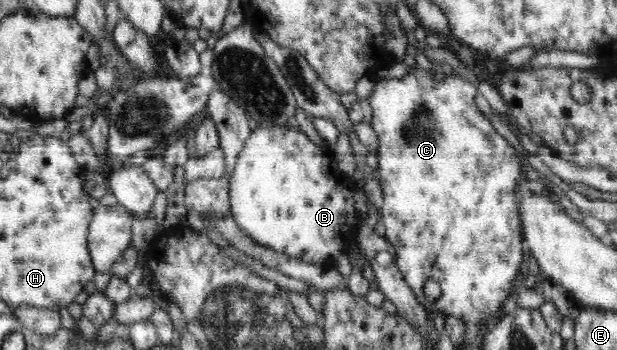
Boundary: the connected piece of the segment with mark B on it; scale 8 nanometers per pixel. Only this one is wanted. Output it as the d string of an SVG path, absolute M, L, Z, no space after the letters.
M258 125L239 153L229 184L229 215L247 236L263 246L306 263L327 267L338 255L347 253L355 242L361 223L360 214L355 209L356 187L339 173L331 153L324 152L299 129Z

